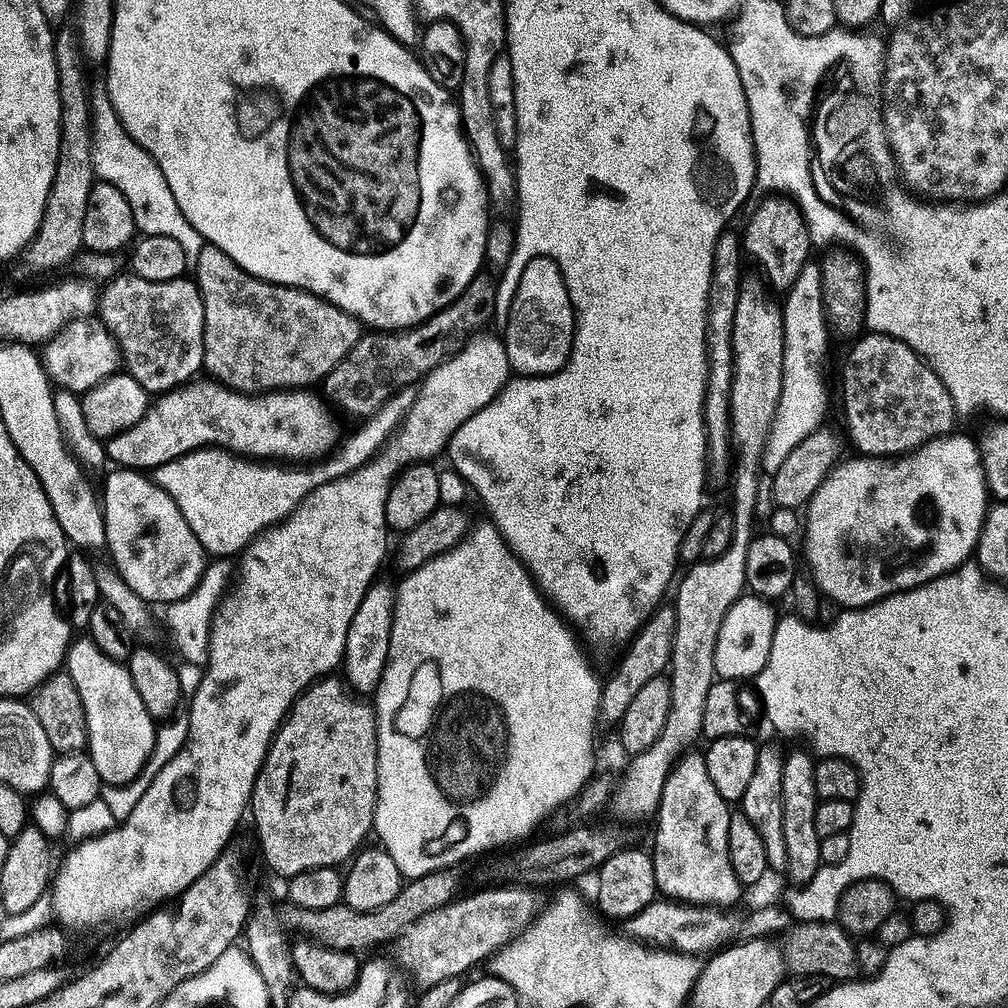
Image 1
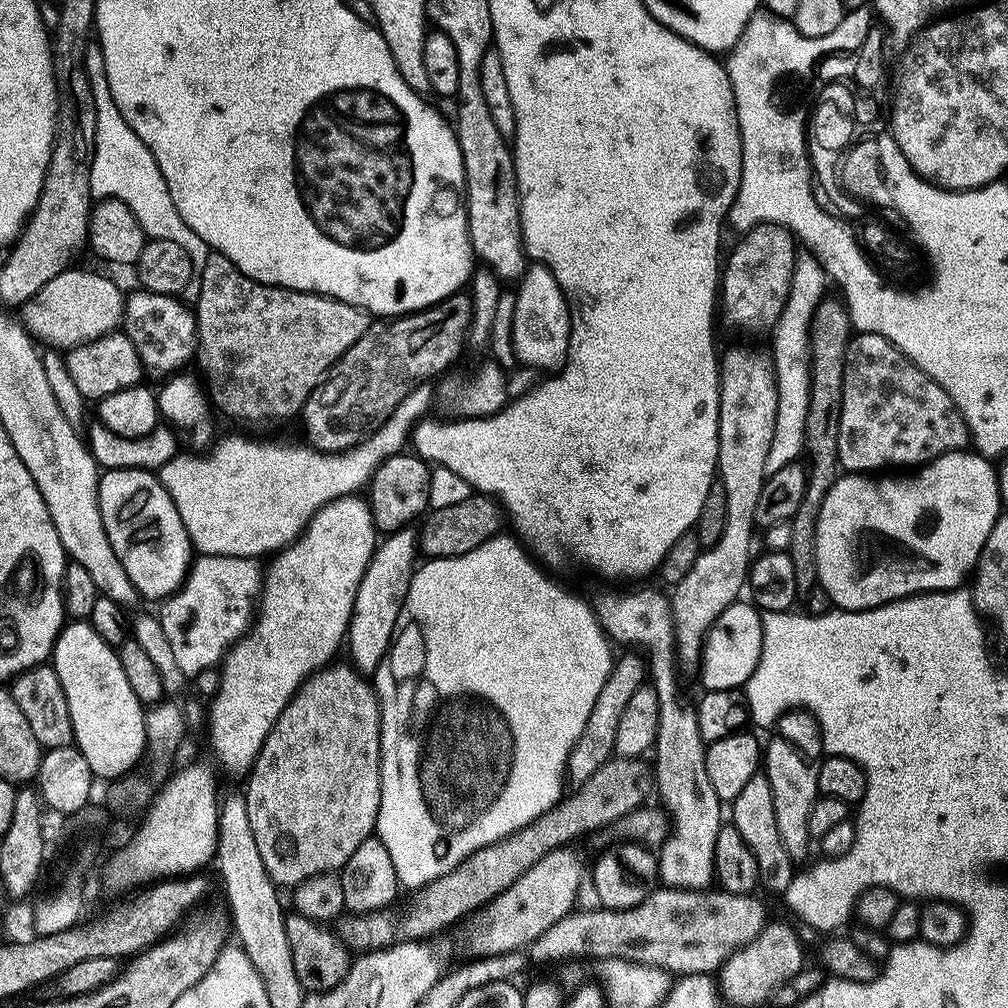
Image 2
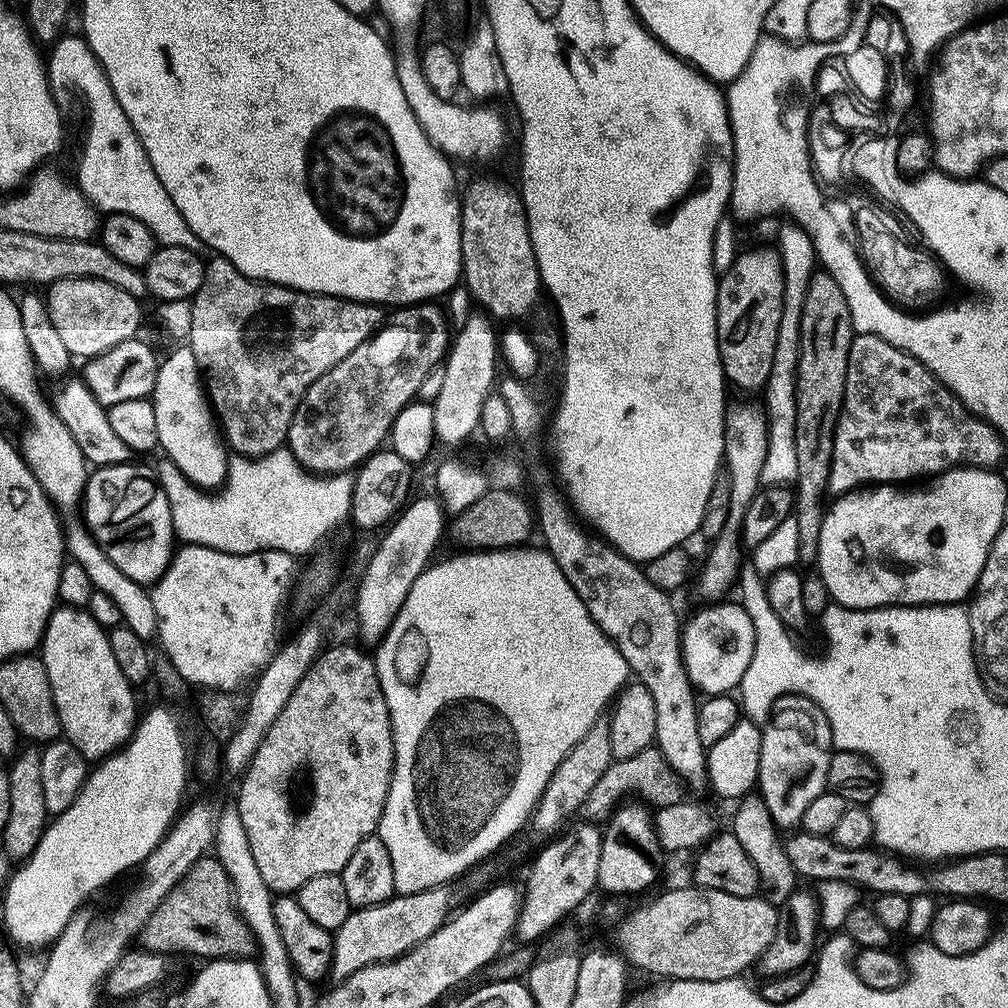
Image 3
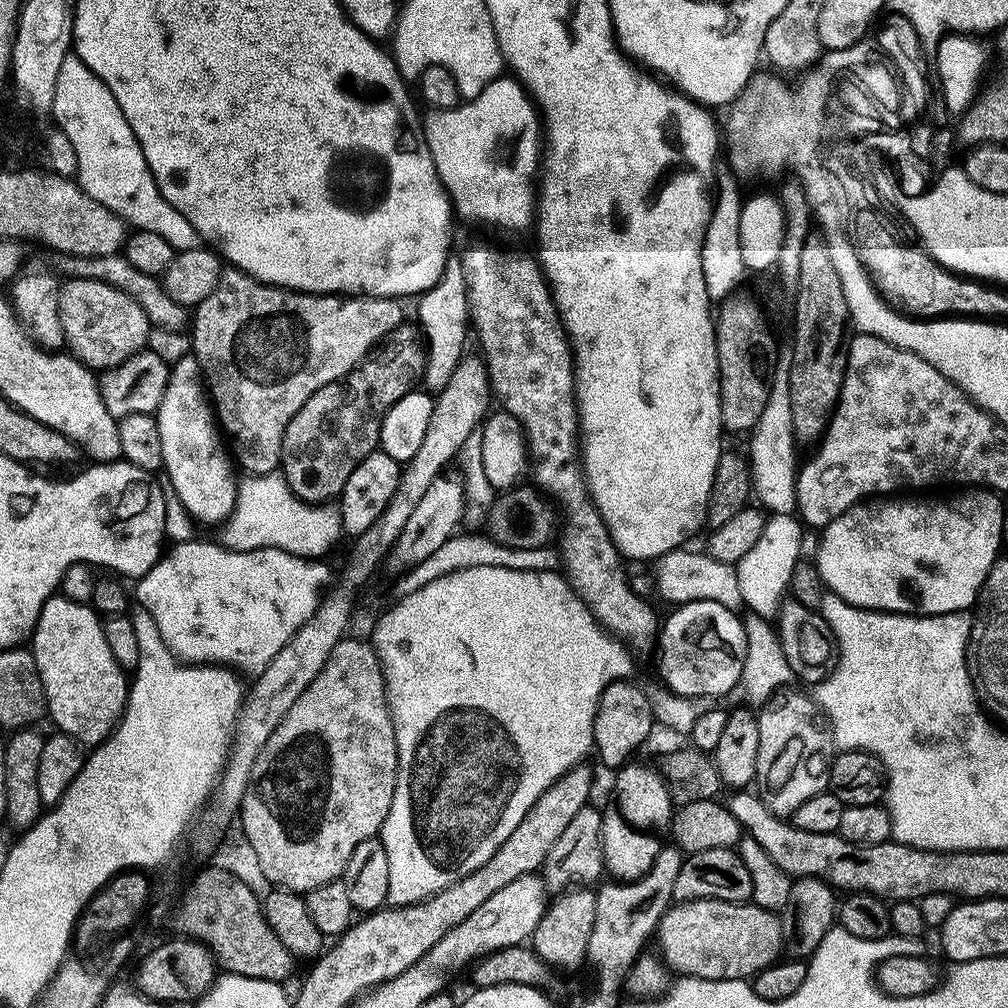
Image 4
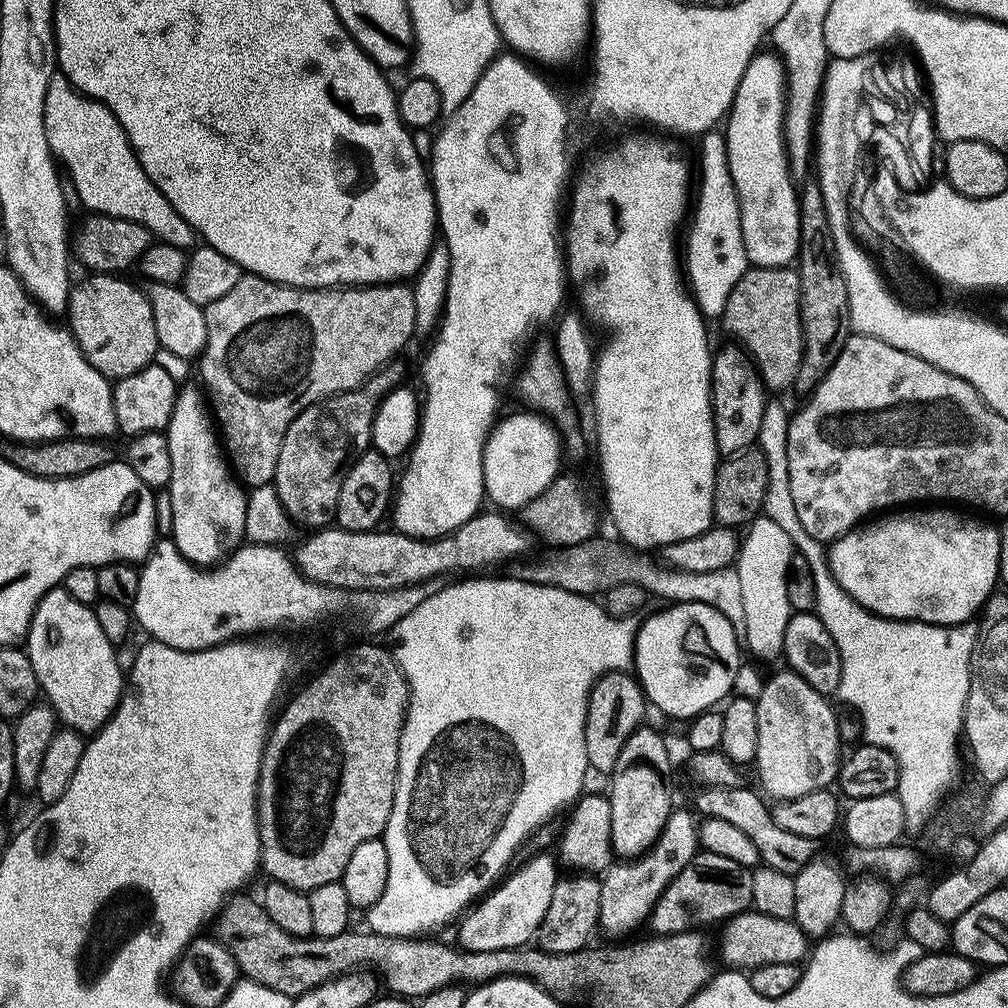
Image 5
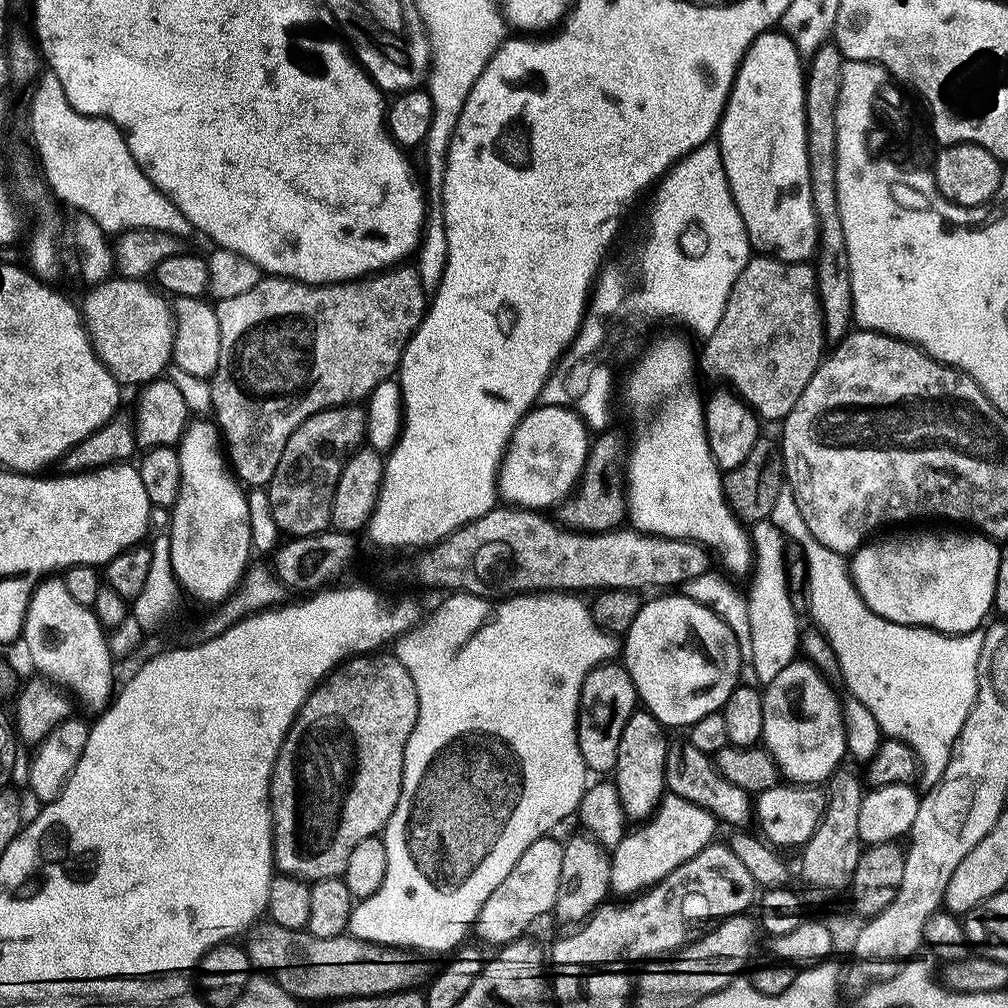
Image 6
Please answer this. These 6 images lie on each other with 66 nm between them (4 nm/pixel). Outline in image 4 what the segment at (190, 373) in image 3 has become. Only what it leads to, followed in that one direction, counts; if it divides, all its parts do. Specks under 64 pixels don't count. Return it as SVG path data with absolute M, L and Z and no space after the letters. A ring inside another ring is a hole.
M189 354L173 365L158 419L162 434L163 471L168 472L171 489L178 494L184 511L195 523L197 520L200 524L227 524L240 493L236 480L237 469L226 447L221 425L195 355Z

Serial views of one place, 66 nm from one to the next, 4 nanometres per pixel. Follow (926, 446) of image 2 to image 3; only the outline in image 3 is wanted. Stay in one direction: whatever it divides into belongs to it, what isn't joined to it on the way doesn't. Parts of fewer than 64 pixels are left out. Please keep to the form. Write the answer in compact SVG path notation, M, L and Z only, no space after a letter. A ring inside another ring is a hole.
M857 335L855 337L853 348L850 350L849 373L846 377L844 412L841 414L840 423L836 428L833 466L829 478L828 491L833 497L847 496L849 492L858 492L865 486L908 486L911 485L911 480L924 482L929 478L941 476L944 472L952 472L956 468L987 468L996 470L1001 467L999 464L1004 460L1004 448L1006 448L1006 442L1000 436L1000 433L987 420L981 420L980 417L969 410L922 362L918 362L910 354L898 350L880 336Z

